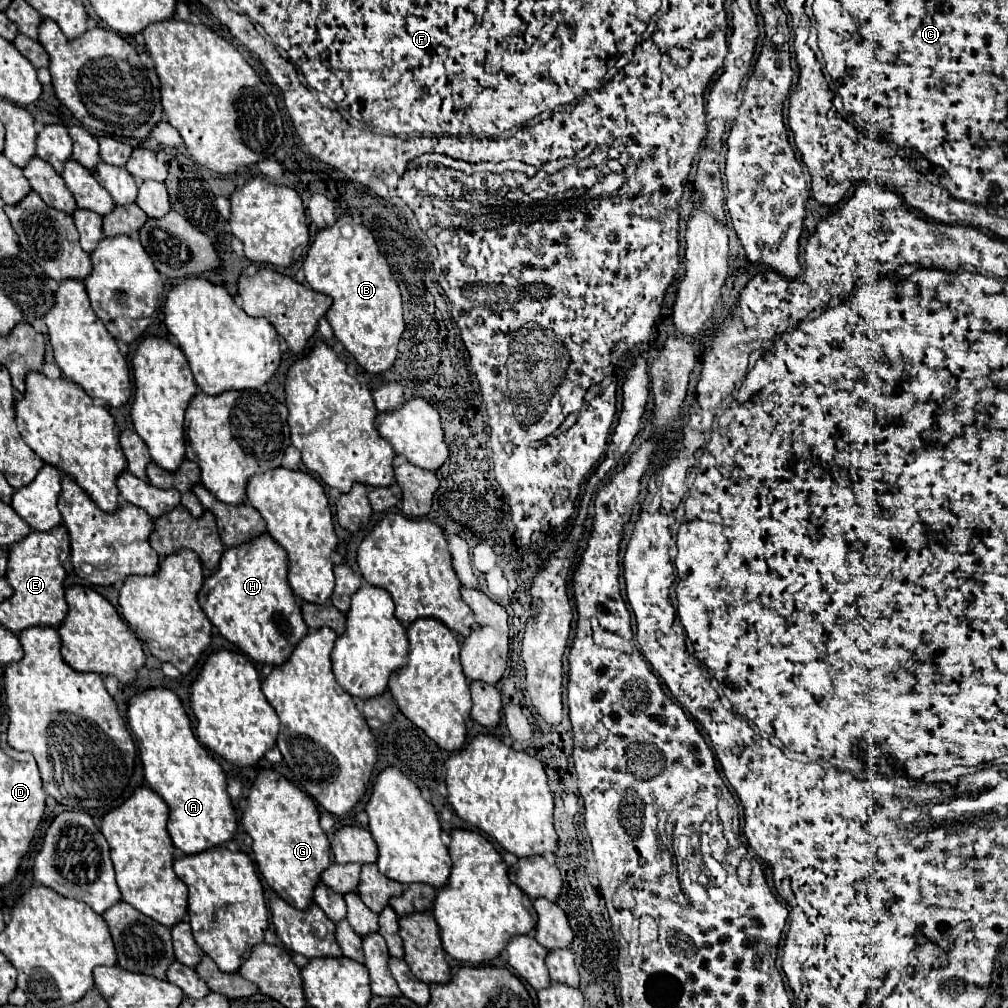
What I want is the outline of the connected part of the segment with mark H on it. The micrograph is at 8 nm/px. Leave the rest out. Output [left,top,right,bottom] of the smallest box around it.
[198,533,308,665]

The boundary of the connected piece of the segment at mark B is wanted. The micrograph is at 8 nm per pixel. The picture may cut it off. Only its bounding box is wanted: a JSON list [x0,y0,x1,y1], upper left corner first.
[302,213,404,373]

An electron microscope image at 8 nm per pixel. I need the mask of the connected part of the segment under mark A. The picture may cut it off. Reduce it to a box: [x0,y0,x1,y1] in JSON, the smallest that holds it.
[128,687,236,855]

